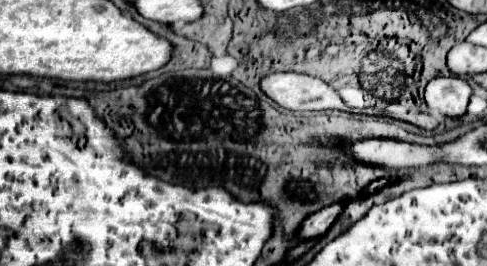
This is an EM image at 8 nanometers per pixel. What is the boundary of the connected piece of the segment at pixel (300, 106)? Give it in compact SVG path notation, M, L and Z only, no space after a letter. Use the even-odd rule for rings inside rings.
M279 72L261 80L261 90L275 100L281 108L305 112L305 110L341 110L353 113L376 115L376 108L364 108L360 111L349 108L341 96L321 78Z

